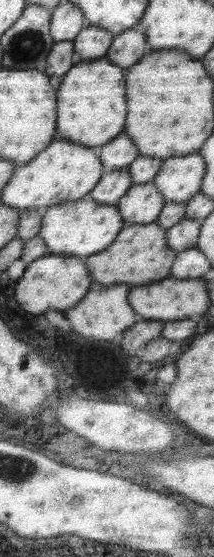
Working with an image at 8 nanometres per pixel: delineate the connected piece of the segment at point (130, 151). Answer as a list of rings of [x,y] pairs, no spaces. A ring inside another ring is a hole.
[[[124,133],[109,141],[98,149],[100,161],[103,163],[103,171],[127,169],[129,165],[141,155],[135,143]]]

